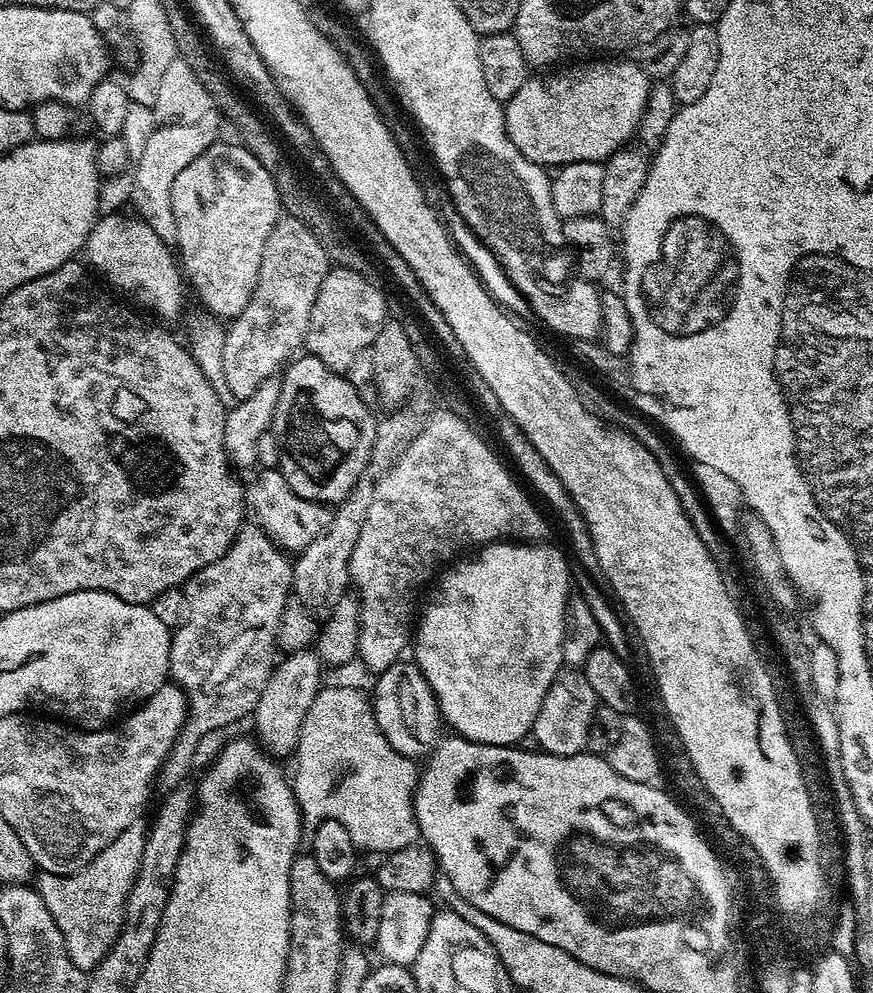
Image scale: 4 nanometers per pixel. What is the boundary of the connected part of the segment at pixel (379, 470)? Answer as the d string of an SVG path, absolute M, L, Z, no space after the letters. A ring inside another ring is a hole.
M389 411L385 420L381 419L377 423L372 457L362 478L343 502L335 505L326 534L322 534L322 538L314 538L314 542L310 542L310 546L306 546L306 550L295 557L292 565L292 590L288 593L284 613L280 616L280 629L276 631L276 642L281 653L305 651L319 637L321 628L332 617L334 606L338 606L340 599L349 591L350 554L354 554L362 522L366 522L366 510L370 510L370 498L374 498L375 481L391 466L400 449L418 428L418 420L406 411Z

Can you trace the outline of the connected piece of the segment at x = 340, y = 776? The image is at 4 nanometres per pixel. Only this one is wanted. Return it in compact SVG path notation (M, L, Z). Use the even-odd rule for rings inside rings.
M321 687L318 695L314 698L314 702L310 702L310 710L306 710L306 718L302 718L302 730L300 737L296 743L294 753L294 761L296 760L296 780L291 781L292 790L296 794L296 804L300 807L301 817L306 818L309 825L315 826L321 820L333 820L334 822L342 822L342 826L346 826L346 831L350 833L350 838L356 843L357 849L368 852L382 852L381 854L389 854L394 851L402 850L403 847L417 843L420 836L420 828L416 824L416 786L418 783L418 768L416 772L416 764L405 753L392 745L386 739L376 716L372 713L372 702L367 695L364 696L356 688L328 688Z

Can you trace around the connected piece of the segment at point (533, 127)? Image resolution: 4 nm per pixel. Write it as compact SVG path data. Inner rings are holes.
M592 58L587 62L573 63L568 66L573 68L565 72L552 70L547 74L529 75L522 90L518 90L518 94L503 105L505 129L514 146L526 158L541 166L563 166L587 160L604 162L620 151L631 141L628 139L637 135L650 89L650 77L640 69L639 63L635 59L624 59L628 58Z

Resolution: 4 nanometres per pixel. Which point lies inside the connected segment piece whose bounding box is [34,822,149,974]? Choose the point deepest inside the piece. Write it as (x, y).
(88, 906)

